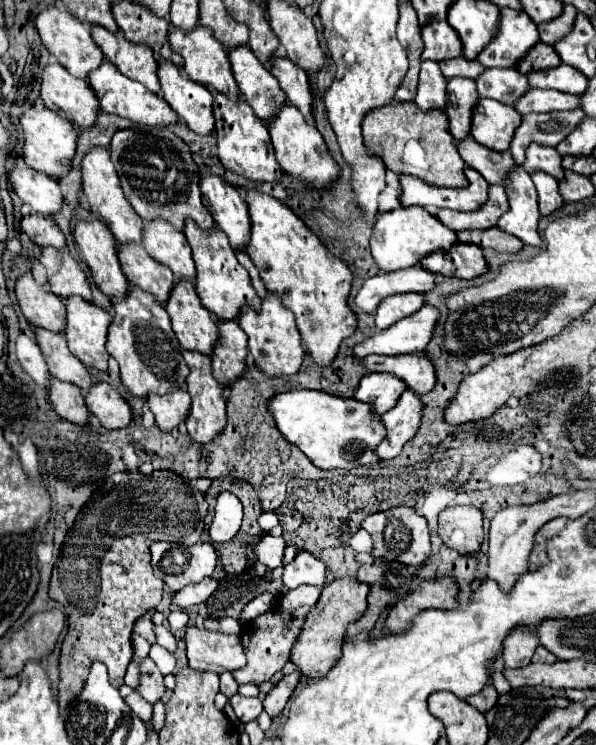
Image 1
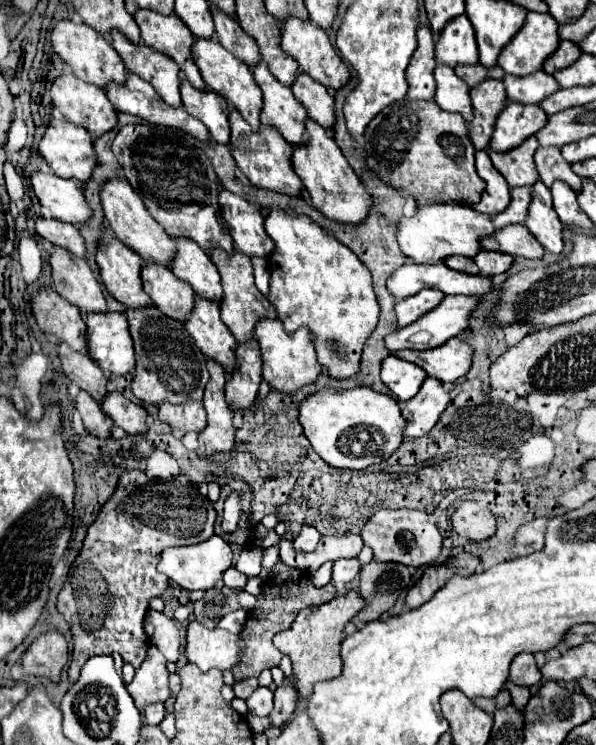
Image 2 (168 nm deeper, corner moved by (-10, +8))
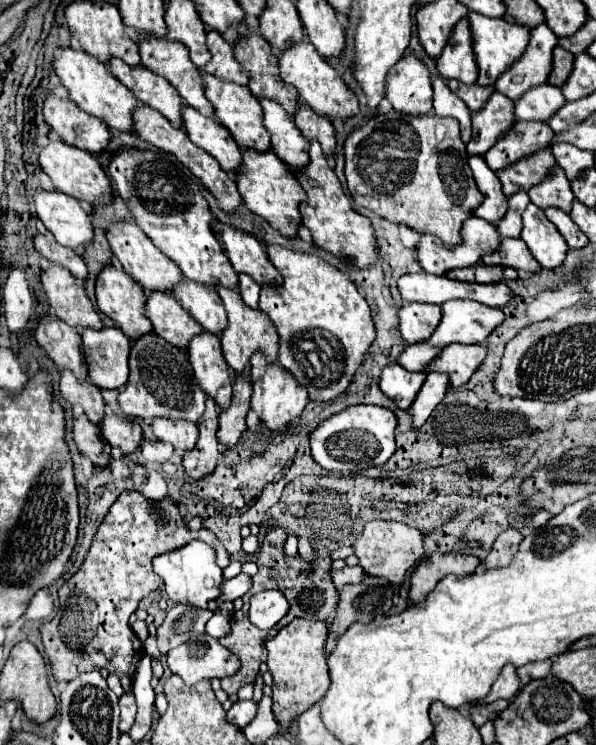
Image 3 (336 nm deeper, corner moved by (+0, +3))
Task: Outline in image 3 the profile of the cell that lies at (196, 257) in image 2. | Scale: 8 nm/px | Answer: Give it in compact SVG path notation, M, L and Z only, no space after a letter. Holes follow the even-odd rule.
M182 280L182 284L172 294L182 308L210 334L220 334L226 328L228 318L224 304L214 288L206 288L202 284L194 284L192 280Z

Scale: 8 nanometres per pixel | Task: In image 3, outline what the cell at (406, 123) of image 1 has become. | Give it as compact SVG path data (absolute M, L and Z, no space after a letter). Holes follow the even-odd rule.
M396 110L376 114L346 138L344 154L346 154L344 172L348 180L348 190L356 206L368 208L374 214L394 224L404 224L420 234L434 234L444 244L450 246L462 244L460 228L464 220L468 220L472 212L482 204L484 196L480 194L474 182L472 170L468 166L468 152L464 142L460 140L458 122L454 118L438 116L412 118Z

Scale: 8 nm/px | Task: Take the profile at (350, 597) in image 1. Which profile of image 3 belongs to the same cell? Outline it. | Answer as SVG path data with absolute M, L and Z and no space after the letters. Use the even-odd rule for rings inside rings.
M292 620L288 626L280 628L278 634L266 640L268 650L268 670L272 674L272 712L282 728L290 728L292 720L298 714L314 706L322 700L326 690L330 688L328 664L324 656L324 642L328 636L328 628L324 622L310 620Z

